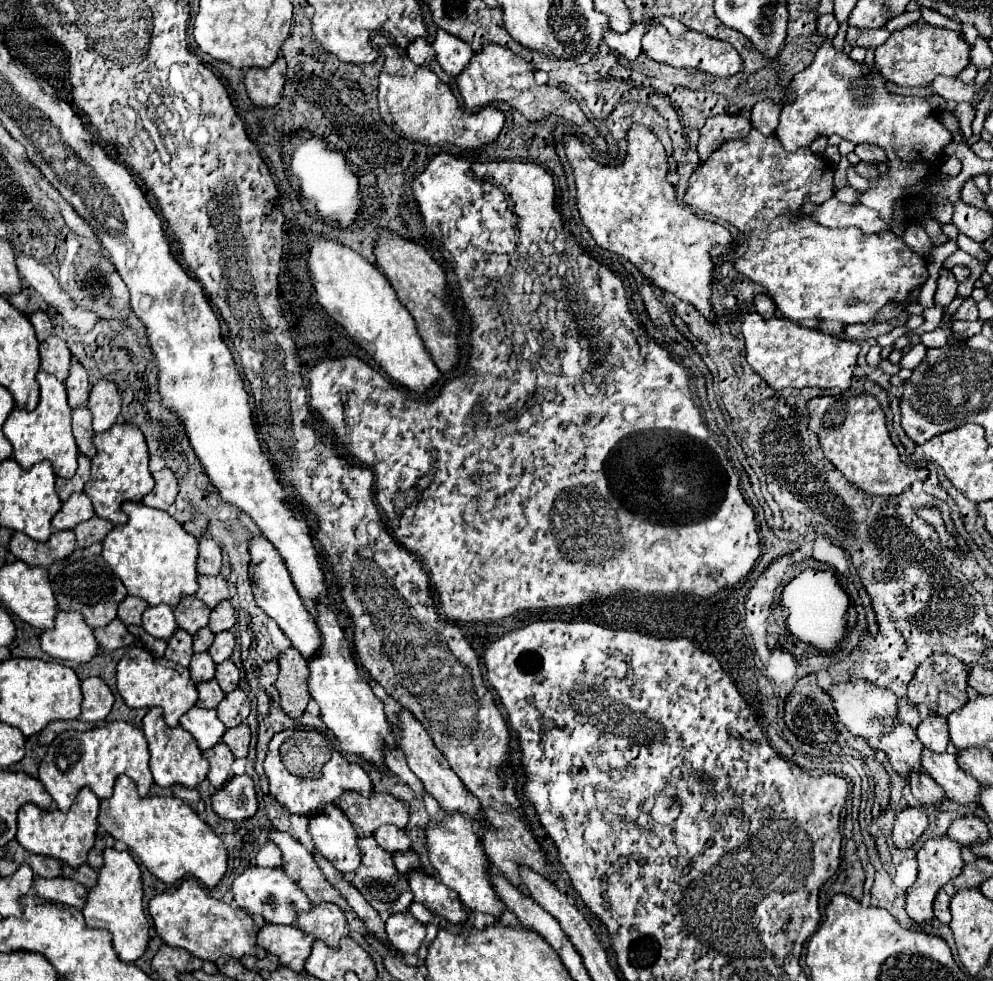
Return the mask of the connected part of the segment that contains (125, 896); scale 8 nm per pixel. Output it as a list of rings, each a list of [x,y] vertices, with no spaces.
[[[116,848],[104,850],[104,864],[98,870],[98,882],[88,890],[88,900],[82,908],[84,920],[88,926],[98,926],[108,930],[112,938],[112,948],[124,962],[134,962],[140,958],[148,946],[148,920],[142,908],[142,880],[140,868],[130,856],[130,852],[118,852]]]

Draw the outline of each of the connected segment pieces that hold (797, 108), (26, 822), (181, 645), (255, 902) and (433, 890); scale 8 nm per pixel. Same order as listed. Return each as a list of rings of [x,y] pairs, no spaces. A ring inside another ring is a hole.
[[[826,40],[820,50],[814,56],[814,62],[798,72],[792,82],[790,82],[790,96],[792,102],[788,102],[780,114],[780,124],[776,128],[776,136],[782,142],[782,146],[788,152],[796,152],[802,146],[810,146],[812,140],[816,136],[830,136],[830,134],[840,134],[844,140],[848,140],[854,144],[862,144],[862,142],[870,142],[883,148],[887,155],[886,162],[880,163],[880,178],[878,180],[870,180],[872,190],[870,192],[862,192],[862,198],[858,200],[860,204],[866,204],[868,208],[878,210],[884,220],[890,224],[890,230],[896,234],[904,232],[904,226],[898,228],[892,224],[892,208],[894,208],[894,200],[902,200],[904,198],[904,188],[912,186],[916,182],[920,182],[920,178],[930,178],[934,174],[934,168],[938,166],[938,154],[940,150],[950,142],[952,134],[936,120],[936,112],[928,106],[928,102],[920,96],[900,96],[900,94],[890,94],[884,88],[884,78],[882,74],[876,70],[876,66],[862,66],[854,60],[850,60],[844,52],[836,52],[832,46],[832,40]]]
[[[82,788],[76,796],[76,804],[68,812],[60,810],[40,810],[34,804],[20,806],[18,812],[18,834],[16,840],[34,854],[44,854],[58,858],[66,862],[72,868],[78,868],[86,862],[88,850],[94,846],[94,834],[96,834],[96,816],[98,816],[98,804],[100,800],[90,792],[90,788]]]
[[[178,628],[172,638],[168,638],[168,648],[164,658],[180,664],[180,666],[188,666],[192,660],[192,636],[188,632],[184,632],[182,628]]]
[[[250,866],[246,868],[232,884],[234,890],[234,904],[250,914],[262,916],[266,922],[272,924],[294,924],[298,910],[308,910],[310,900],[306,898],[300,888],[282,872],[282,868],[260,868]]]
[[[416,870],[416,872],[408,872],[408,882],[416,902],[422,902],[432,912],[448,918],[452,924],[460,924],[466,920],[464,904],[460,902],[456,892],[446,888],[438,878],[422,870]]]

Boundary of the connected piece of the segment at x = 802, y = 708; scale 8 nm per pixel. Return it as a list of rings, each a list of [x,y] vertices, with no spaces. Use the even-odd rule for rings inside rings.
[[[808,674],[808,676],[804,676],[802,680],[796,682],[796,688],[794,688],[794,692],[788,696],[786,706],[784,706],[784,720],[786,720],[786,726],[788,726],[788,728],[798,736],[798,740],[804,742],[804,744],[810,744],[810,746],[820,748],[820,750],[830,750],[830,748],[834,748],[834,746],[836,746],[836,748],[848,746],[848,748],[858,750],[860,756],[862,756],[862,760],[864,760],[866,766],[870,768],[870,772],[872,772],[872,776],[874,776],[874,782],[876,782],[876,786],[874,786],[872,816],[878,818],[878,816],[888,808],[888,804],[890,804],[890,798],[888,798],[888,794],[890,794],[890,792],[888,792],[890,776],[888,776],[888,772],[886,772],[884,766],[876,760],[876,754],[874,754],[874,750],[868,746],[868,742],[866,742],[864,738],[860,738],[860,736],[852,736],[852,734],[848,732],[848,728],[844,728],[844,724],[840,724],[840,720],[838,720],[838,716],[836,716],[836,708],[834,708],[834,704],[832,704],[832,698],[816,684],[816,676],[814,676],[814,674]]]

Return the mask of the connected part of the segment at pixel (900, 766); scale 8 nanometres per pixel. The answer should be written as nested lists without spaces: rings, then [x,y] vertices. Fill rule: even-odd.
[[[896,724],[896,728],[890,734],[884,734],[878,740],[876,748],[886,752],[886,756],[892,762],[892,768],[902,778],[908,778],[912,772],[924,774],[924,768],[920,764],[924,746],[920,744],[916,732],[908,724]]]

